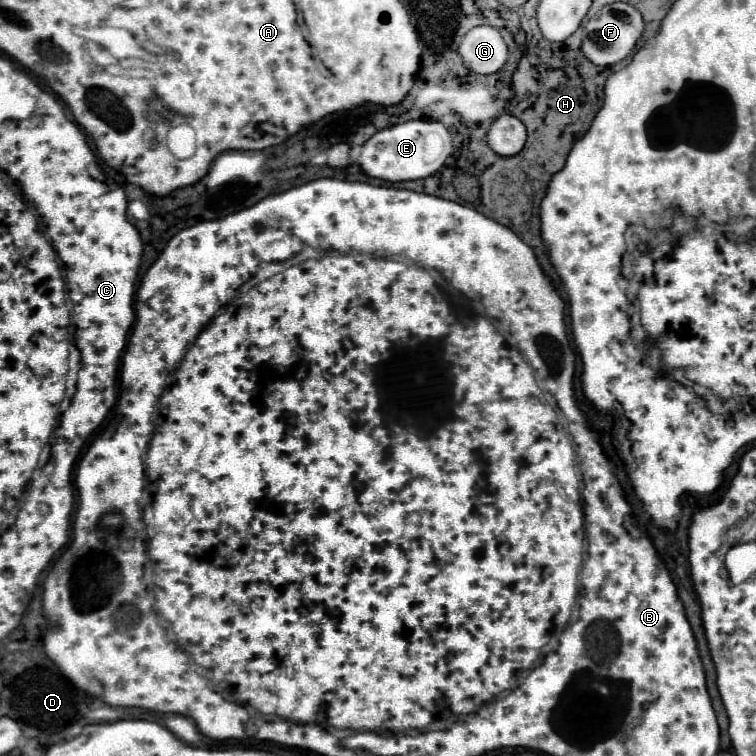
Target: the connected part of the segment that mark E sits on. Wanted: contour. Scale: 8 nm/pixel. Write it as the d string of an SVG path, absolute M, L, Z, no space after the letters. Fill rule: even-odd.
M409 120L409 122L375 132L361 146L357 162L361 170L371 178L377 178L383 182L405 182L405 180L419 180L419 178L433 176L445 164L451 152L453 152L451 134L441 122Z

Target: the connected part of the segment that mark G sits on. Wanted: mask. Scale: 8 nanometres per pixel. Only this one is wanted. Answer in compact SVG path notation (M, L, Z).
M493 26L471 28L463 36L457 52L463 64L477 74L495 74L507 62L507 44Z

